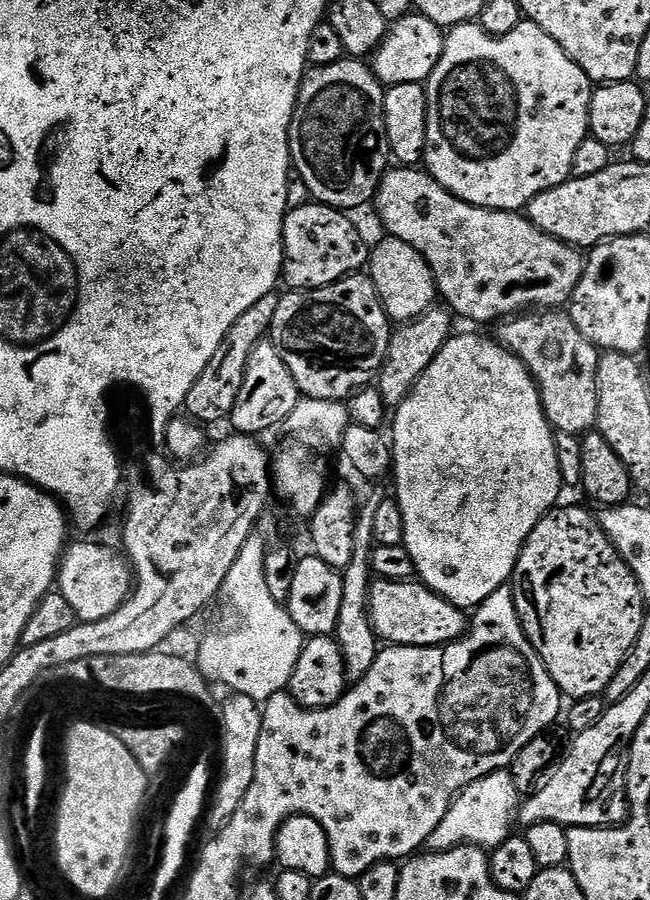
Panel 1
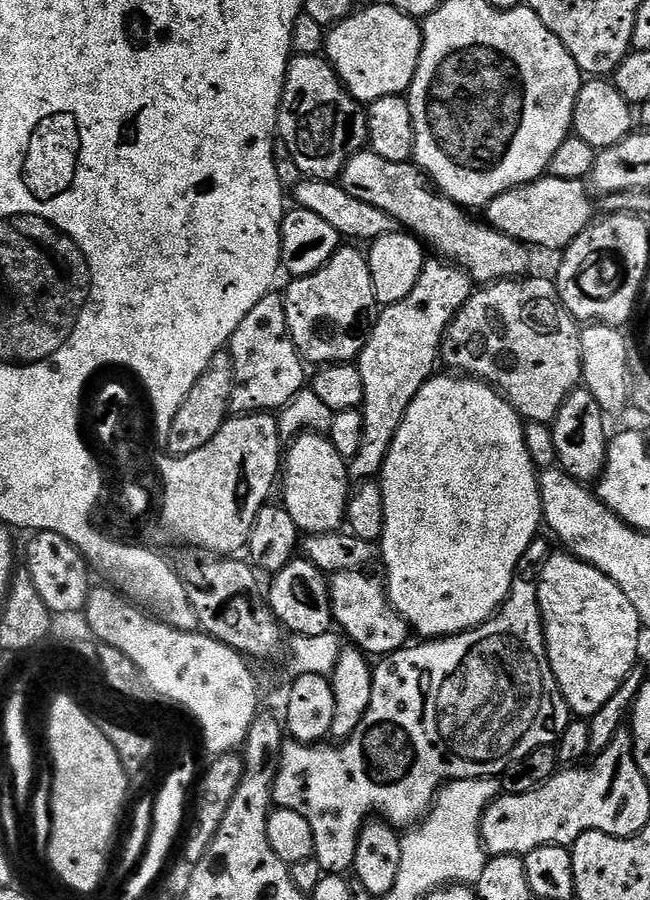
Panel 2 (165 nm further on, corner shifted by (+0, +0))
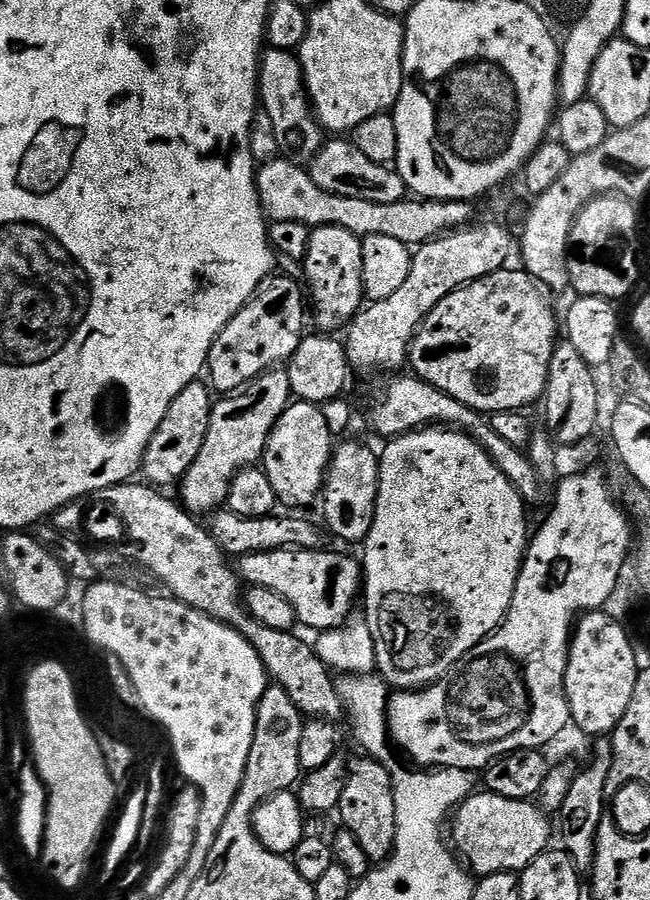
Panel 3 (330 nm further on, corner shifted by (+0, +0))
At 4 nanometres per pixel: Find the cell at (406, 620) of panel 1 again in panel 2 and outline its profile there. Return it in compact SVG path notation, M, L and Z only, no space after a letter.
M368 570L337 572L331 577L332 619L335 627L361 652L372 658L383 658L409 643L410 629L388 600L385 581L370 573Z

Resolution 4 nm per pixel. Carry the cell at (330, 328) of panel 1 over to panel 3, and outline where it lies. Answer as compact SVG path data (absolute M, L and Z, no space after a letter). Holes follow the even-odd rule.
M322 226L312 228L308 253L304 255L303 279L310 297L310 316L316 319L321 333L336 334L347 329L352 320L365 307L362 286L362 246L363 239L342 226ZM308 279L308 284L307 280Z

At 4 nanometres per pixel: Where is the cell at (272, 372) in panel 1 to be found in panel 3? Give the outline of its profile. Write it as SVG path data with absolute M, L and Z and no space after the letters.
M279 274L268 276L246 306L242 306L242 310L238 310L238 314L234 314L232 321L218 334L208 351L206 365L206 380L213 393L231 394L263 372L287 365L306 335L306 292L301 281L297 280Z

